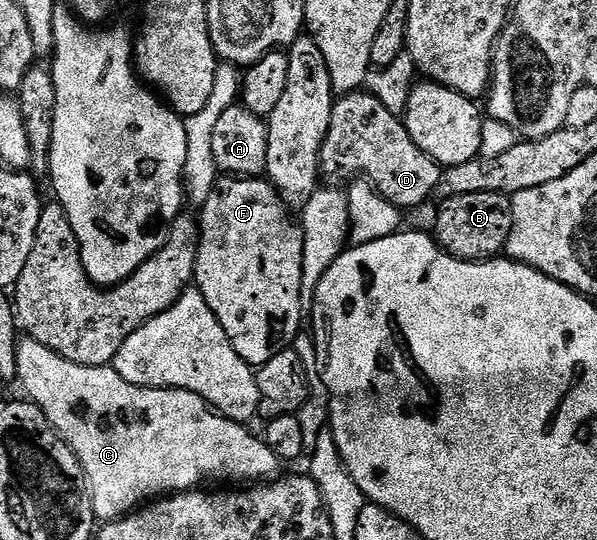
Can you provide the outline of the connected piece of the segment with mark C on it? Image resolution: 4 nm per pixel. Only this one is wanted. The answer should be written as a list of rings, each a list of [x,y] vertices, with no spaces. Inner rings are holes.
[[[27,336],[21,337],[16,344],[16,378],[18,382],[24,385],[24,390],[28,393],[25,395],[40,407],[40,411],[48,417],[50,424],[56,429],[56,433],[63,438],[64,443],[73,450],[76,459],[82,464],[84,475],[88,477],[88,494],[92,498],[92,511],[101,523],[111,522],[114,518],[122,518],[126,514],[131,514],[157,496],[171,496],[197,489],[201,484],[208,484],[204,482],[210,481],[211,478],[229,478],[232,481],[229,483],[232,484],[256,484],[261,480],[275,479],[281,473],[282,463],[280,459],[274,456],[274,452],[270,452],[270,448],[264,442],[263,437],[256,435],[255,438],[248,431],[249,427],[245,423],[235,422],[225,418],[223,414],[217,414],[208,403],[202,401],[194,392],[155,390],[149,386],[135,386],[126,380],[122,380],[122,376],[118,376],[118,372],[112,369],[111,365],[83,366],[82,364],[74,364],[70,360],[58,356],[58,352],[38,344],[38,340]]]

